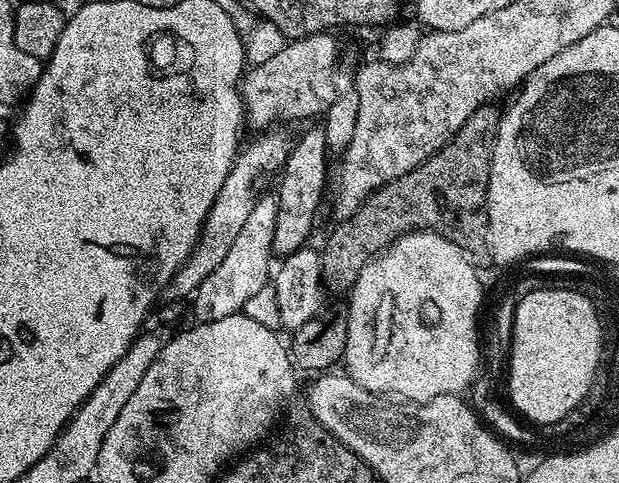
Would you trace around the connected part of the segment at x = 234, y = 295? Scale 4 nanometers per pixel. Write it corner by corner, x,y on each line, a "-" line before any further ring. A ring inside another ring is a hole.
262,193
258,197
251,208
251,216
247,216
238,238
232,242
230,250
227,251
227,257
191,295
191,314
194,314
197,322
223,320
223,316
242,313
249,297
259,292
259,288
270,285
271,267
275,262
273,241
275,240
275,218
278,212
276,193
-
269,265
271,265
270,270

